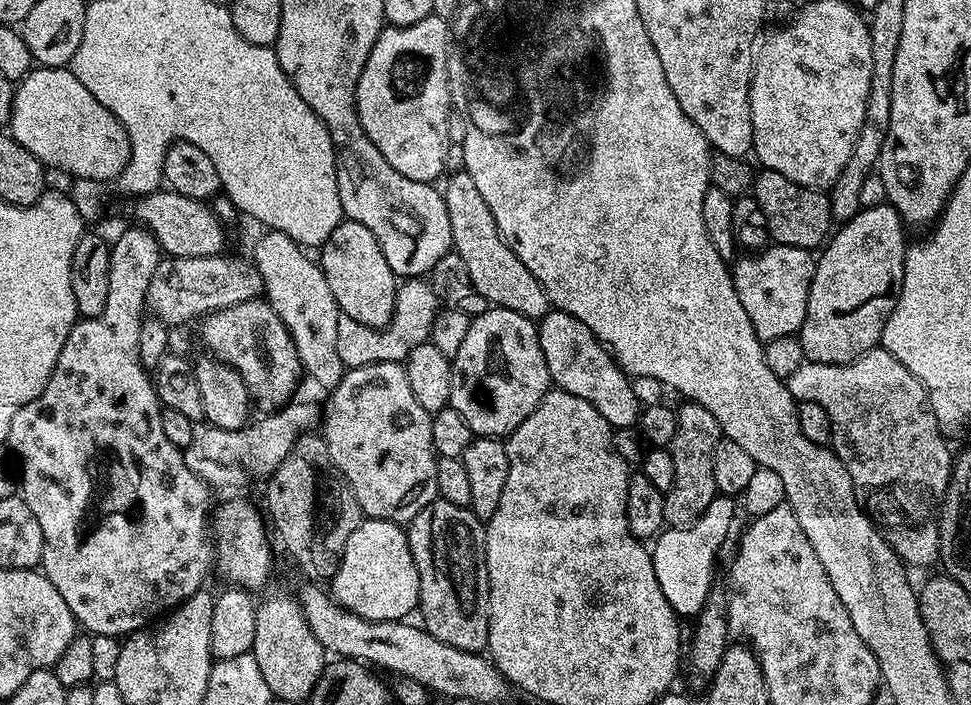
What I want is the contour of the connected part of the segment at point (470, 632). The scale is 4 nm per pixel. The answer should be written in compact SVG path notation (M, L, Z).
M439 498L430 501L425 508L418 510L413 520L407 521L408 545L410 554L414 558L414 566L418 570L418 586L420 587L420 603L418 616L421 616L422 627L429 632L438 642L446 642L446 646L454 646L454 650L466 650L467 652L483 653L488 647L488 567L486 566L486 538L484 537L485 521L473 514L471 508L454 506L454 502L446 502Z

